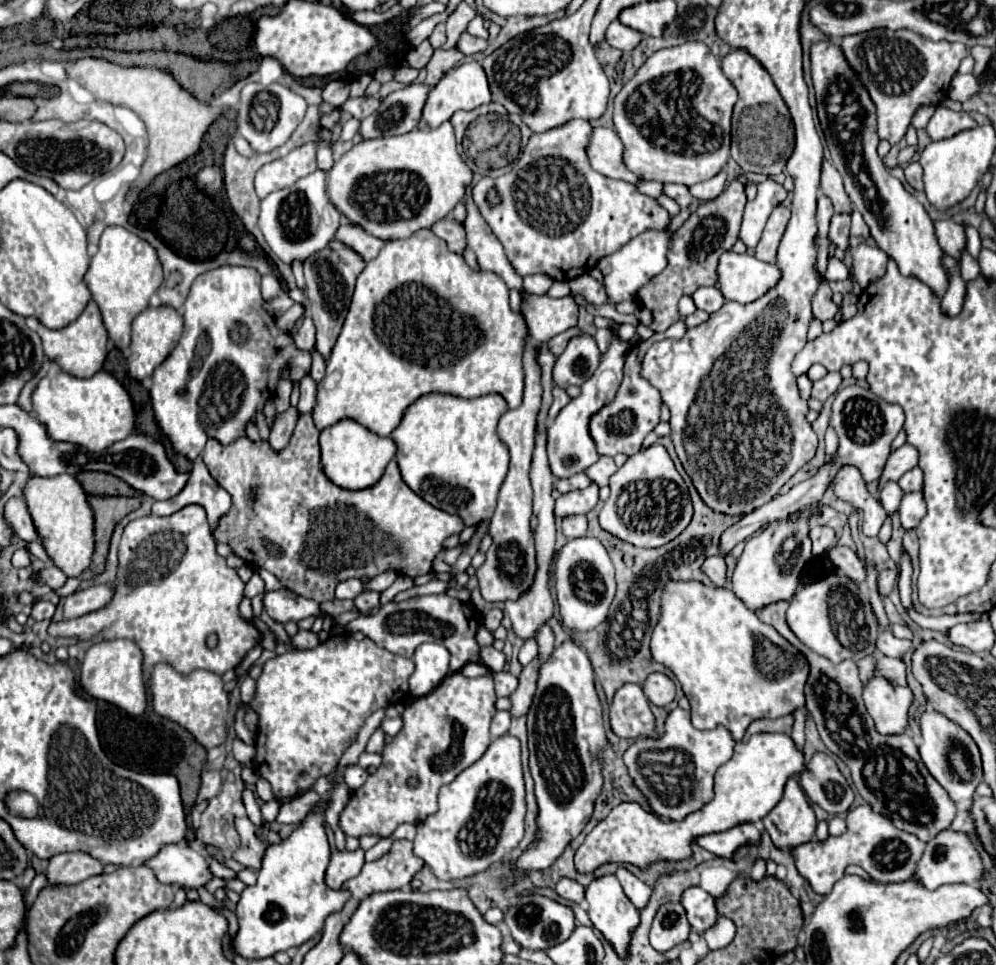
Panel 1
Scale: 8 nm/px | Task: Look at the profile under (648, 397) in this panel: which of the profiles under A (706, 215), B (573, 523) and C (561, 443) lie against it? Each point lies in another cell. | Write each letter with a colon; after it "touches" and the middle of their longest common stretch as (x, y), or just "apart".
A: touches (668, 328)
B: apart
C: touches (607, 403)

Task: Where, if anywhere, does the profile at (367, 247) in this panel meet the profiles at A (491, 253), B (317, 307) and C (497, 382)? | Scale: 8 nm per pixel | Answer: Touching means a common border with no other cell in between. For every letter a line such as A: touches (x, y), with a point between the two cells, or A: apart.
A: apart
B: touches (351, 249)
C: touches (377, 253)

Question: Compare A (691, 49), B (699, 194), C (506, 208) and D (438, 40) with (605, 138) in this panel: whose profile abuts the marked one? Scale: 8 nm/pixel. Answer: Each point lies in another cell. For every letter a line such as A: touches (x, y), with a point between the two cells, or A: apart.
A: touches (622, 155)
B: apart
C: touches (597, 170)
D: apart

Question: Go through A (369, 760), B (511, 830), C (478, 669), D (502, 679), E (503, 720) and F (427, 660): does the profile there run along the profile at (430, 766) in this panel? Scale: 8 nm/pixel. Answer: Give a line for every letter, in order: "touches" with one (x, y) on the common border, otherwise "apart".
A: touches (381, 761)
B: touches (453, 780)
C: touches (473, 677)
D: touches (494, 686)
E: touches (490, 724)
F: touches (433, 689)

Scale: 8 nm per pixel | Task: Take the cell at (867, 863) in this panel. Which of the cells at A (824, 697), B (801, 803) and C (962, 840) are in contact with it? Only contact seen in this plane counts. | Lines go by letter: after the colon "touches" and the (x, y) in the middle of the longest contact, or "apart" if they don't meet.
A: touches (893, 823)
B: touches (801, 843)
C: touches (918, 860)

